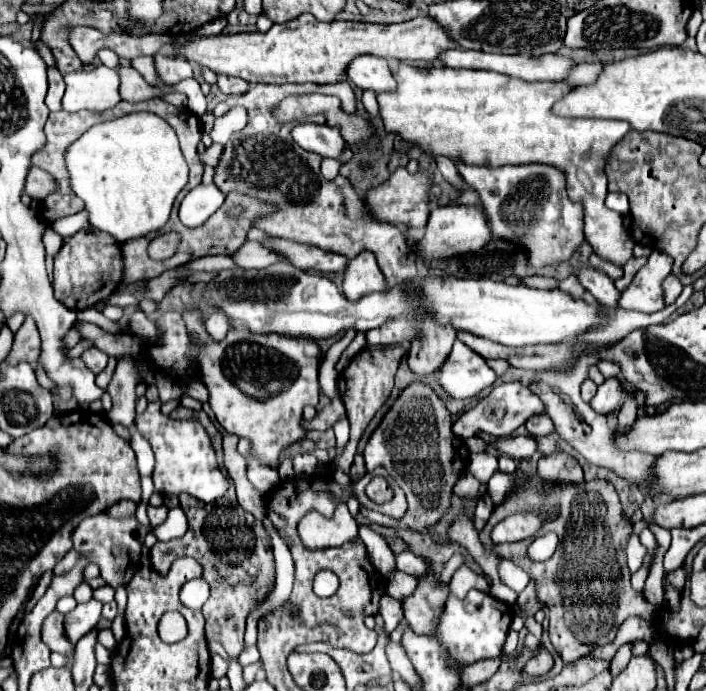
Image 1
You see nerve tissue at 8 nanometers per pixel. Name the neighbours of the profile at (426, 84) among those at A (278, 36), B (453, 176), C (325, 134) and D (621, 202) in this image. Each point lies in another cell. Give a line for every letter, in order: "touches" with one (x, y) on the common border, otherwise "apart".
A: touches (404, 61)
B: touches (445, 157)
C: apart
D: touches (610, 208)

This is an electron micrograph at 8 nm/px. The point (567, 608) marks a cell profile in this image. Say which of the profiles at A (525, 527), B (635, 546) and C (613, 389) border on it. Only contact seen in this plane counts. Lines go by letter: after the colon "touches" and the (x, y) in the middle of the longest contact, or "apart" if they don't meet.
A: touches (504, 543)
B: touches (625, 555)
C: apart

